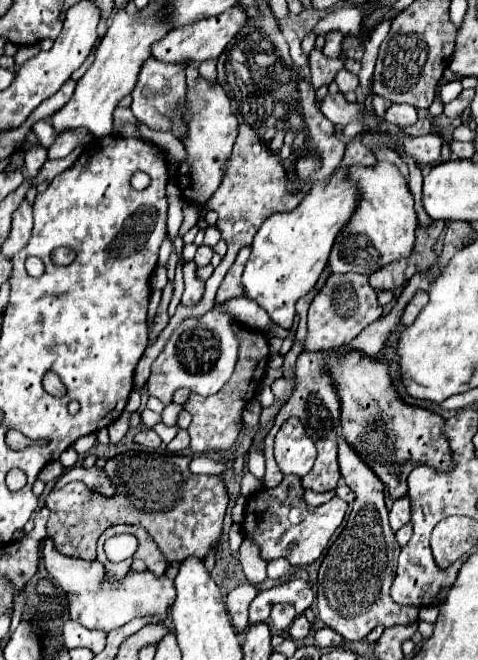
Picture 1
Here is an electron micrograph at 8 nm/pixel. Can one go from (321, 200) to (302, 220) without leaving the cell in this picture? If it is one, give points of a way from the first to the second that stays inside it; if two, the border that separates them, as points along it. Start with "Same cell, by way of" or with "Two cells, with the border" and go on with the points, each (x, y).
Same cell, by way of (308, 209)

